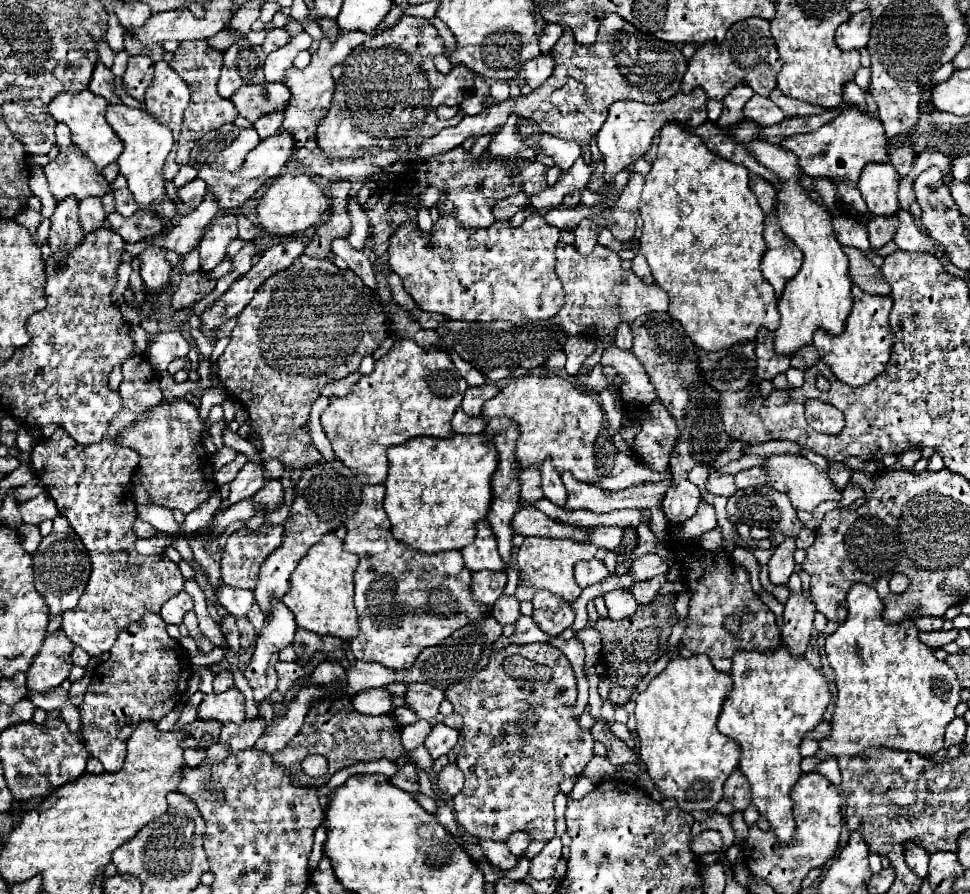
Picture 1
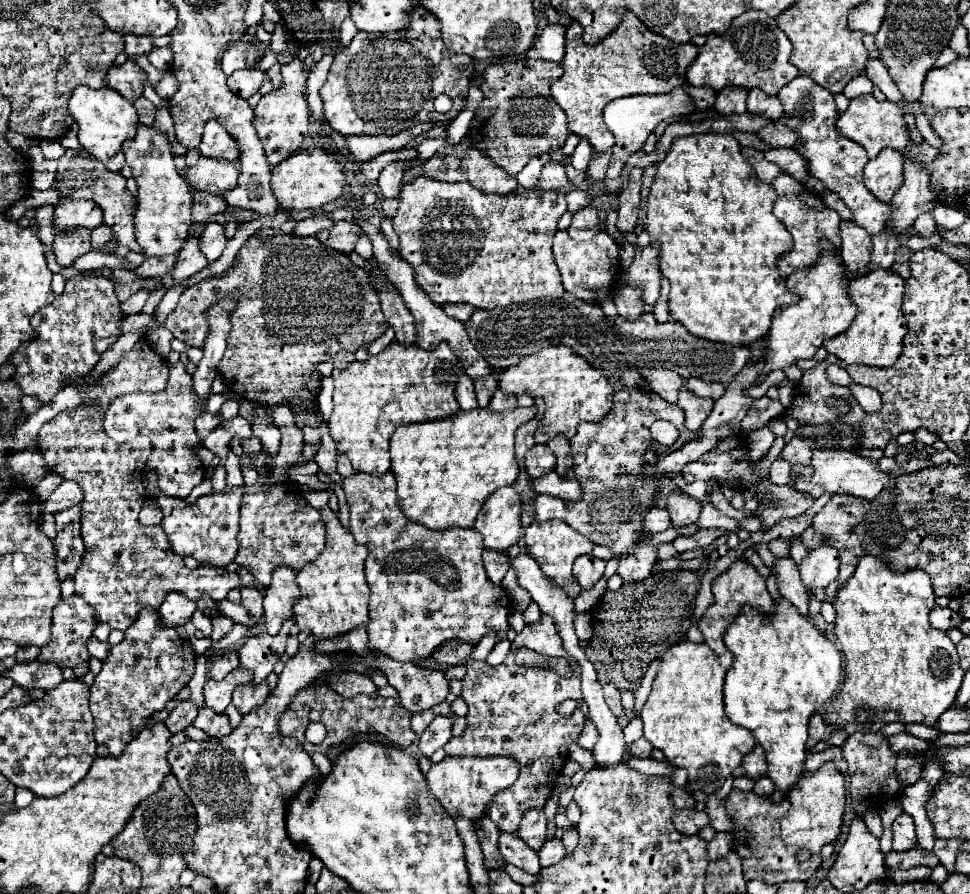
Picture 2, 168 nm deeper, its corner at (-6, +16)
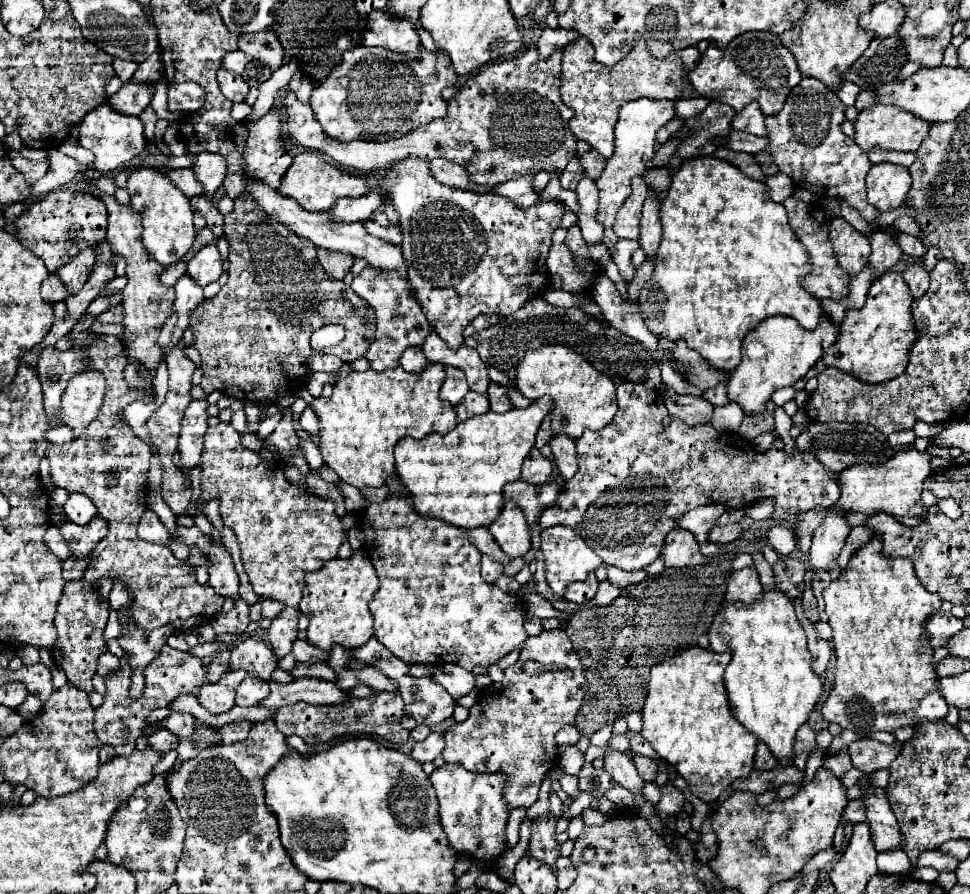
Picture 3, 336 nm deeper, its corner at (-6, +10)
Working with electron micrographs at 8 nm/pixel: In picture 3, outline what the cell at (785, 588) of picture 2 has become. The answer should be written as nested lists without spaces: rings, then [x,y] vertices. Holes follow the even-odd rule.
[[[792,598],[790,602],[794,604],[796,616],[798,616],[800,624],[802,624],[804,630],[806,630],[806,636],[808,636],[808,650],[810,650],[812,656],[814,656],[814,668],[818,670],[818,674],[824,674],[824,670],[826,670],[826,666],[828,666],[828,660],[830,660],[830,642],[824,640],[824,638],[818,638],[816,624],[806,618],[804,608],[802,608],[802,600],[800,600],[800,598]]]

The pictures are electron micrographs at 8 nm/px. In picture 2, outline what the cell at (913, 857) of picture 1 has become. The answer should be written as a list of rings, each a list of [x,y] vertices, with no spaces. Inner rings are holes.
[[[902,812],[894,820],[894,824],[892,824],[892,834],[894,834],[892,850],[904,852],[908,848],[914,848],[916,846],[916,832],[914,832],[914,820],[912,820],[912,816]]]

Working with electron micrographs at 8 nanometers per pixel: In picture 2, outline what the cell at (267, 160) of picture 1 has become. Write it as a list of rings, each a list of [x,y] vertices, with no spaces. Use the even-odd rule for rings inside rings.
[[[200,158],[196,166],[184,170],[186,182],[196,188],[210,194],[224,194],[226,190],[236,186],[238,180],[238,160],[212,160],[212,158]]]

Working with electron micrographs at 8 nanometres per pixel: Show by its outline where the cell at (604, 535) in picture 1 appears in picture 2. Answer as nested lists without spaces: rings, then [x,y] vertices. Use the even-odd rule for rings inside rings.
[[[652,508],[646,518],[644,518],[644,526],[646,530],[650,528],[652,534],[658,534],[658,532],[664,532],[666,528],[672,526],[670,518],[668,518],[668,510],[662,510],[662,508]]]

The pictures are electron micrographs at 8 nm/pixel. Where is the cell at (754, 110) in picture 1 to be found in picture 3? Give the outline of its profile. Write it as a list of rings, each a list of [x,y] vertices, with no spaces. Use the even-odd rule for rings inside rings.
[[[750,102],[742,112],[736,114],[736,118],[732,122],[732,128],[742,130],[742,132],[750,132],[754,136],[766,136],[768,130],[766,130],[764,118],[766,116],[762,114],[758,102]]]

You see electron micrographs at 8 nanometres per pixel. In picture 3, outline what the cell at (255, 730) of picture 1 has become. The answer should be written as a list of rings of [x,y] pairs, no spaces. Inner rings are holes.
[[[246,676],[244,682],[236,690],[236,704],[238,706],[256,706],[270,694],[268,682],[262,682],[258,678]]]

